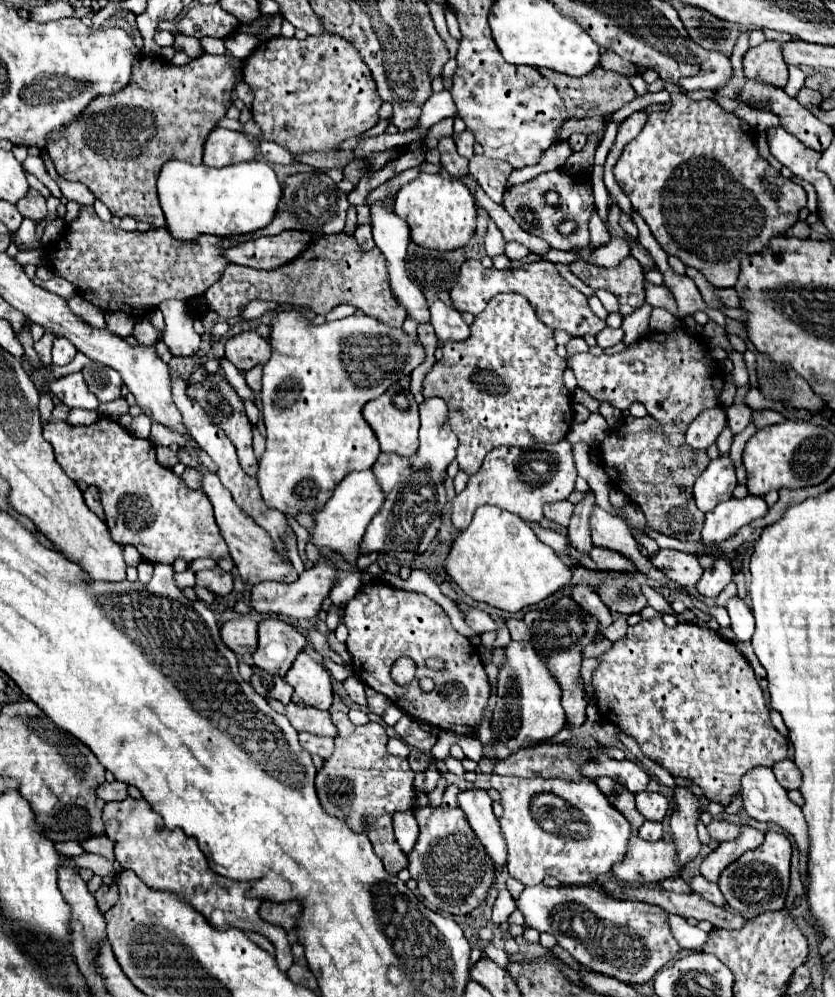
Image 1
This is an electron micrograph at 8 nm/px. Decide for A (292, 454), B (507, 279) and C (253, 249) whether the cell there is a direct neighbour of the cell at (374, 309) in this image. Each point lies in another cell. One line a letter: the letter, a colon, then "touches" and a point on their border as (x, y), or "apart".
A: touches (378, 319)
B: apart
C: touches (273, 268)

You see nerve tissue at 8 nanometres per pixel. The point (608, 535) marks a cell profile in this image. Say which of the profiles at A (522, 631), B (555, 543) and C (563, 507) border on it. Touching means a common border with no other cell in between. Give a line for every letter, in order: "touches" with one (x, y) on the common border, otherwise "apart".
A: apart
B: apart
C: apart

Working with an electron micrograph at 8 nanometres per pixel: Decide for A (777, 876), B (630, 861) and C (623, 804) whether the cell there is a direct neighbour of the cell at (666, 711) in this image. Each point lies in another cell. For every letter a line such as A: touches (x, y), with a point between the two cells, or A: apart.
A: apart
B: apart
C: apart

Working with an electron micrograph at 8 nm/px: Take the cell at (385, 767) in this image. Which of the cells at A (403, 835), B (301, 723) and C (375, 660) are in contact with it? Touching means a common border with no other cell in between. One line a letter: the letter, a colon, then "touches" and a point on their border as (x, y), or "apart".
A: touches (393, 829)
B: touches (335, 725)
C: apart

